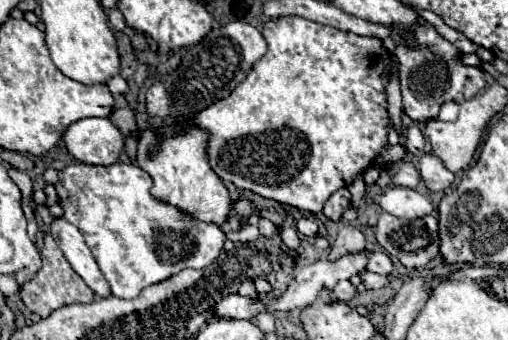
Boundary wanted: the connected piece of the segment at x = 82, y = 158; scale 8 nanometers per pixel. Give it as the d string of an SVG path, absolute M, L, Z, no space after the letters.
M92 117L72 123L64 133L64 141L76 161L88 165L108 167L124 153L124 137L108 117Z

